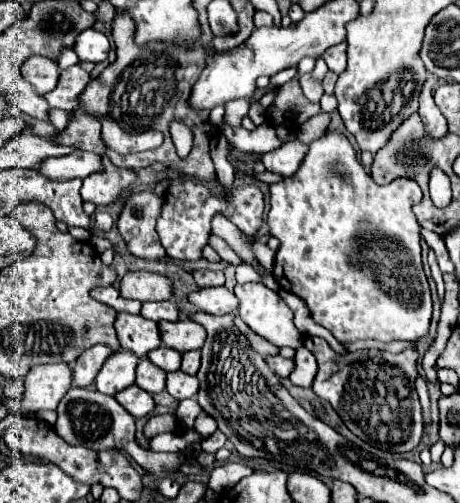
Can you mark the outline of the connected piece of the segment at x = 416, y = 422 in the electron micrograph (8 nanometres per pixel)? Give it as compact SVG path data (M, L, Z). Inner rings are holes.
M304 336L304 346L318 360L318 374L314 378L312 390L320 398L324 398L332 404L332 408L338 412L338 416L344 420L344 424L348 426L348 430L352 434L356 434L364 442L372 444L374 448L394 452L394 454L410 452L420 444L424 420L422 420L422 406L420 406L418 394L414 388L414 382L418 378L420 354L414 346L402 350L400 354L382 352L382 350L358 350L352 354L338 354L330 348L330 344L324 338L318 338L318 336Z

